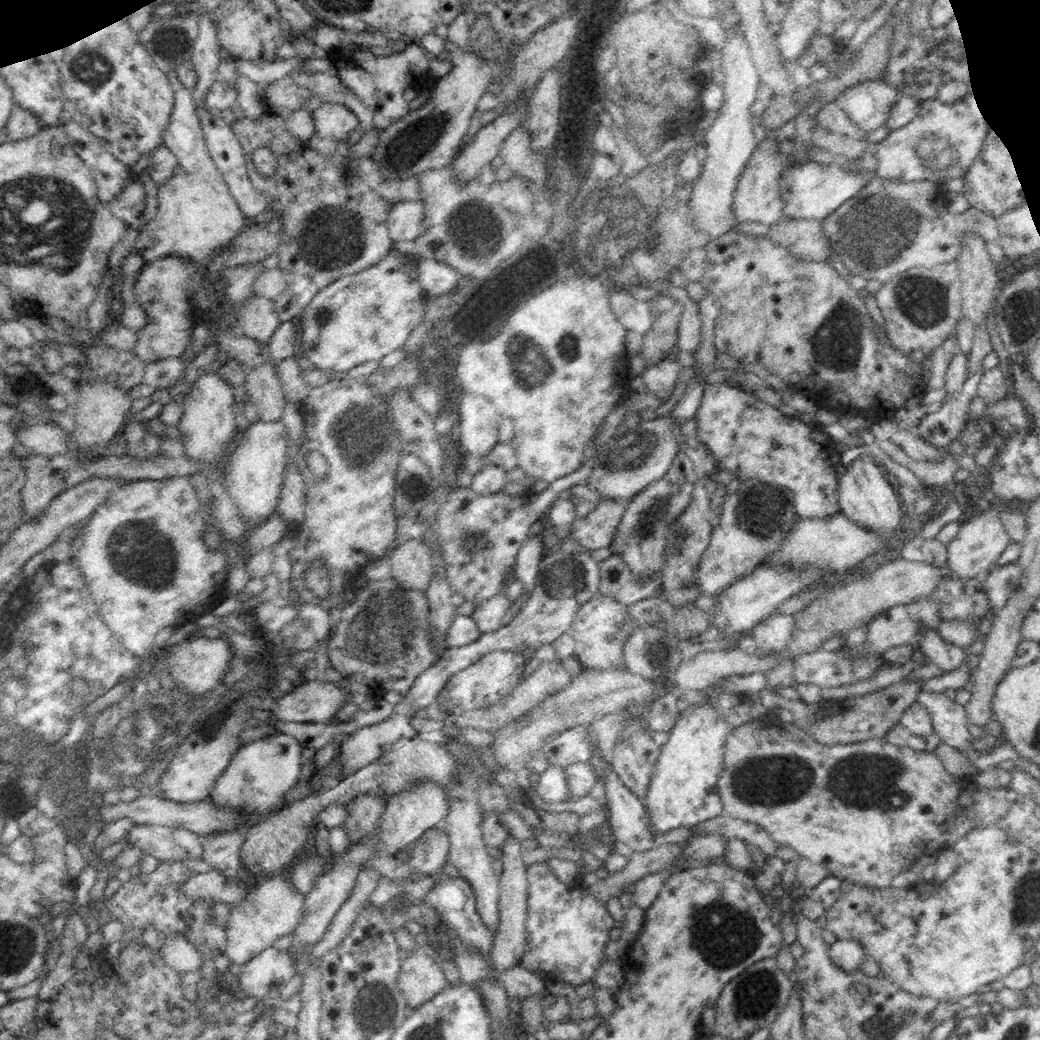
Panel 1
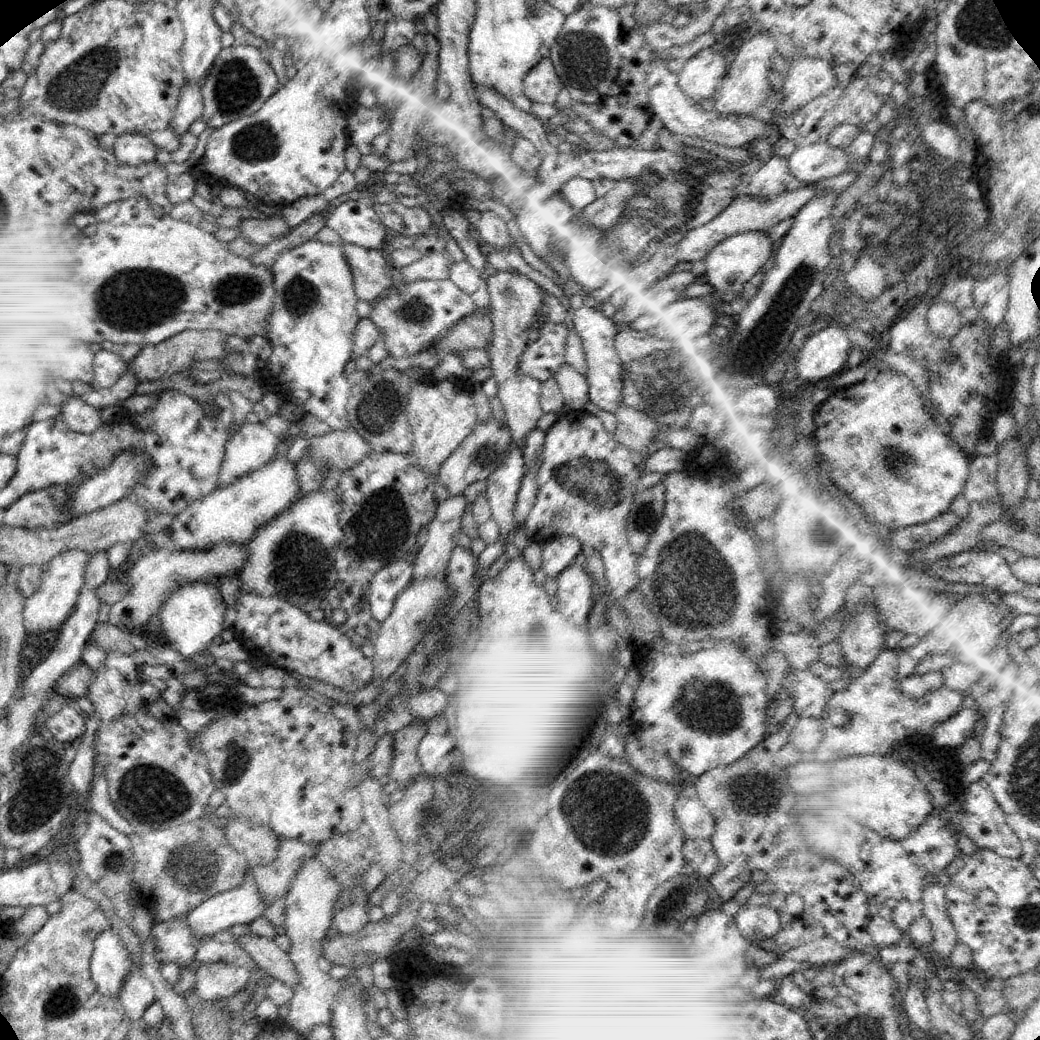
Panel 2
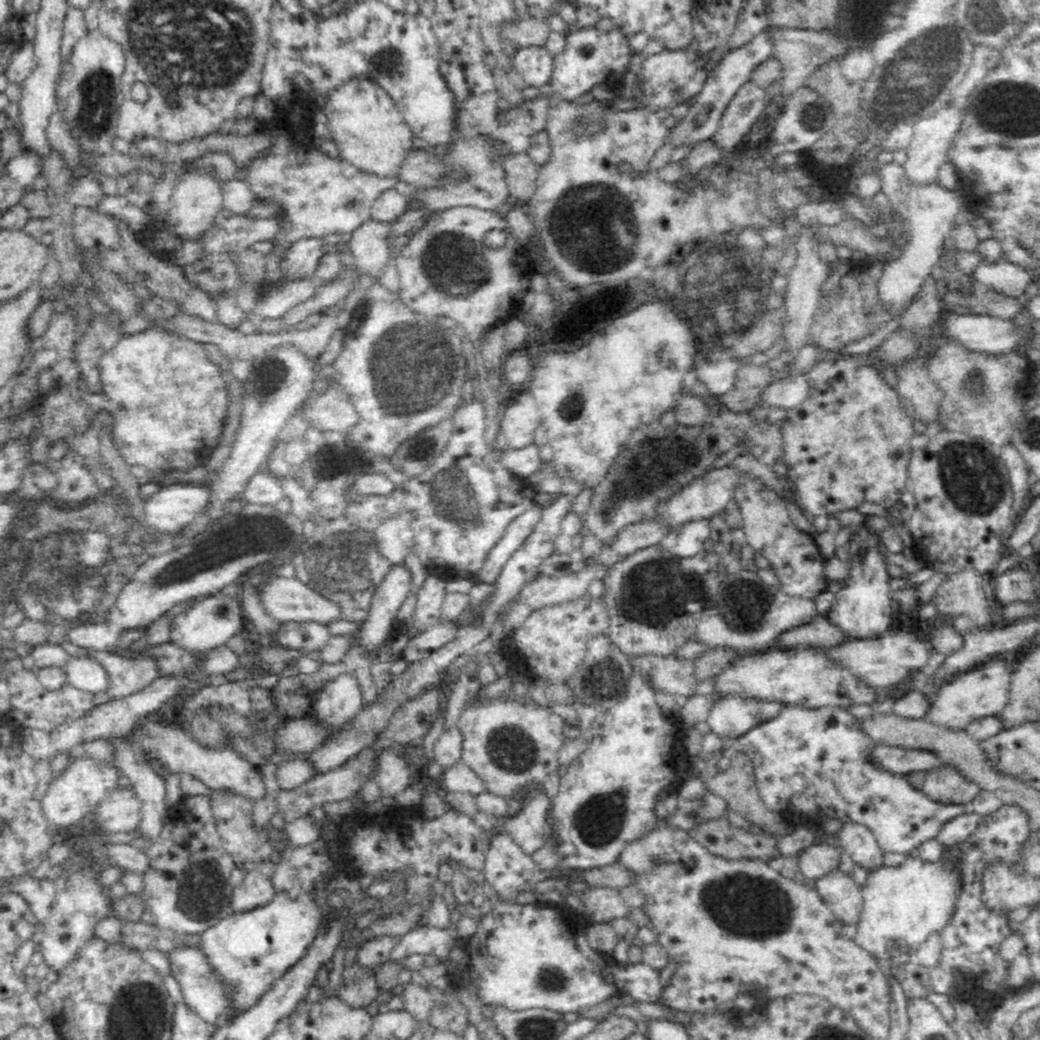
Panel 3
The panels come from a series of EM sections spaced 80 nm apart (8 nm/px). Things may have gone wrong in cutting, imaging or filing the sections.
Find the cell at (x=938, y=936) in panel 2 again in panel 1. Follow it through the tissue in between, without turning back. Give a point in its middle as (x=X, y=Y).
(x=199, y=217)

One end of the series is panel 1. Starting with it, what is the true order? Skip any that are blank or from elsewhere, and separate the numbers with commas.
1, 2, 3

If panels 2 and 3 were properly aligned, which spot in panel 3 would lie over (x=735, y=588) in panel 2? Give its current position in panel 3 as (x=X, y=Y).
(x=375, y=353)

